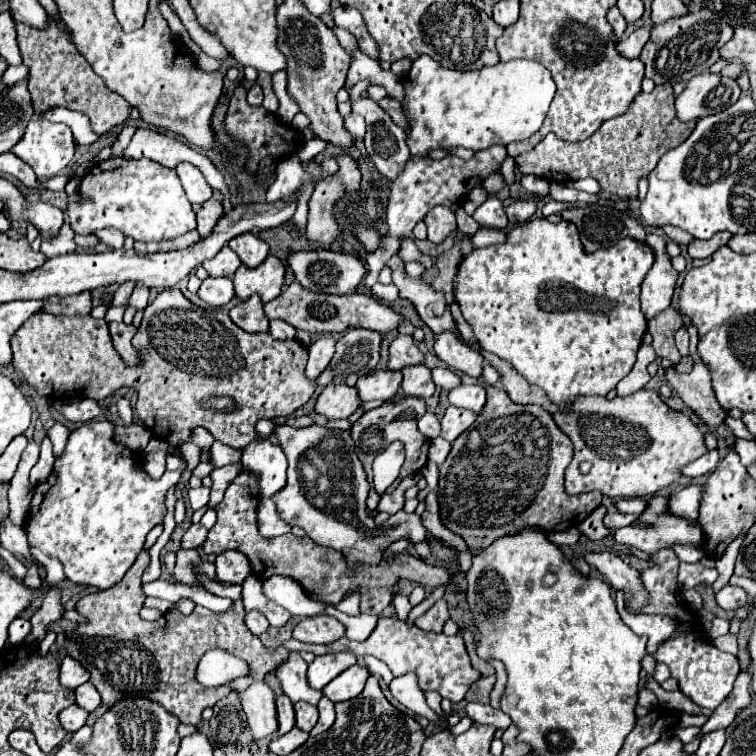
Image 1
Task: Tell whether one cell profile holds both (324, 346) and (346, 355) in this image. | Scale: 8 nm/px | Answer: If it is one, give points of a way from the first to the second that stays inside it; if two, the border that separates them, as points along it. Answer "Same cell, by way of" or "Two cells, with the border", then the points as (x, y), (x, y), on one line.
Two cells, with the border (315, 381), (317, 376), (327, 368), (331, 358), (335, 355), (338, 340)

